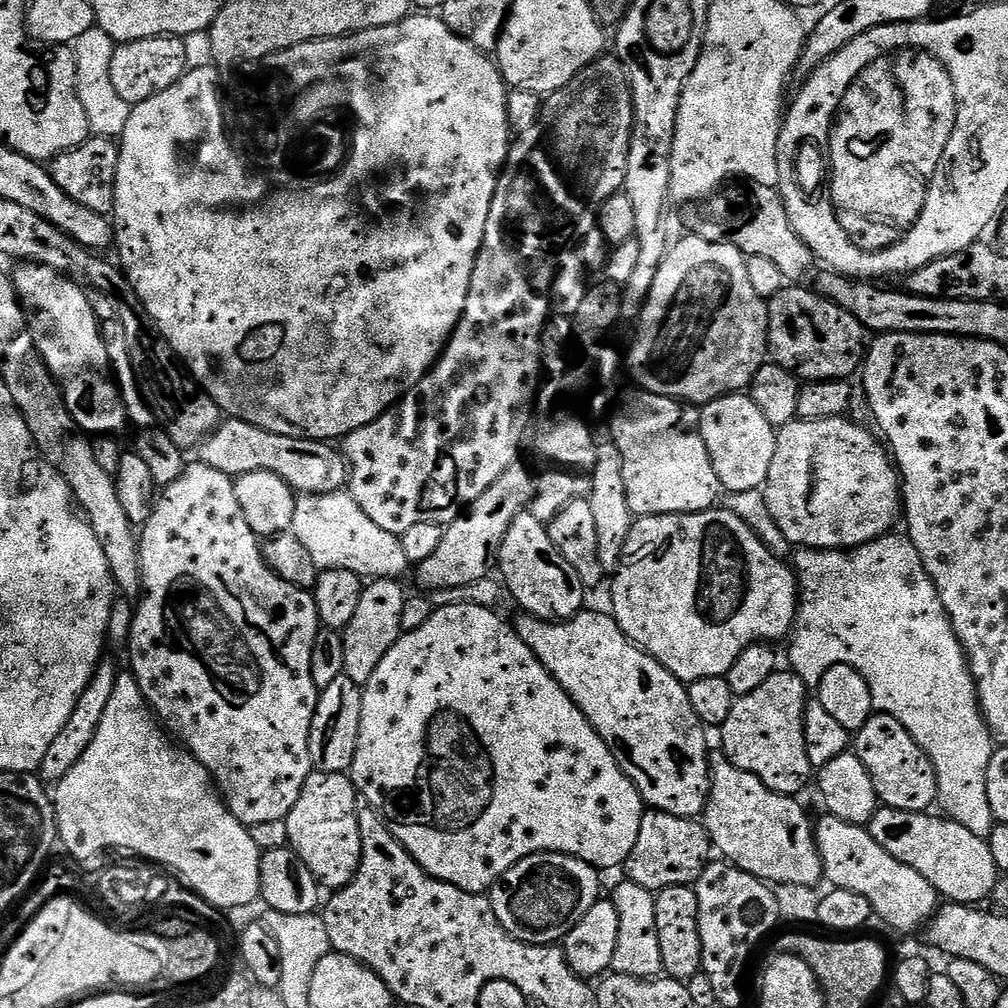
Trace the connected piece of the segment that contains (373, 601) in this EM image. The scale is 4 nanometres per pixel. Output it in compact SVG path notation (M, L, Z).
M373 579L365 587L362 598L358 598L358 610L354 618L342 629L345 646L345 668L343 676L350 682L366 685L374 678L374 670L378 670L378 662L386 658L386 654L396 645L402 633L402 606L406 599L406 591L399 579Z

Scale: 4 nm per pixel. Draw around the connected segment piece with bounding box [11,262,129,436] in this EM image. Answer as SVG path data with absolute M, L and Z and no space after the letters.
M24 262L19 265L17 272L11 273L16 292L20 296L25 312L28 313L28 325L32 331L32 337L44 365L50 370L50 374L60 385L60 392L64 395L64 401L68 403L70 414L74 422L82 431L96 436L111 436L120 434L124 424L129 423L128 412L124 408L124 402L120 398L119 387L110 371L110 351L104 345L104 336L100 333L101 321L97 320L94 310L88 301L88 292L83 287L72 281L65 273L55 272L45 264Z

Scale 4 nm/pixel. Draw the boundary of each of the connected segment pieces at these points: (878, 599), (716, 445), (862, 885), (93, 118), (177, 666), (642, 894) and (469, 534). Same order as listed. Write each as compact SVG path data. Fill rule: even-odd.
M896 535L880 536L870 544L851 550L820 552L817 548L802 548L795 553L800 603L790 633L792 645L788 648L788 660L792 664L789 665L809 686L819 685L820 679L838 666L858 670L858 674L866 678L866 686L870 686L873 709L881 716L902 722L910 738L914 738L930 758L938 778L939 811L947 819L958 822L958 826L966 826L970 834L987 840L998 823L994 810L990 810L990 794L986 794L986 774L994 751L992 731L980 713L972 669L942 606L942 598L930 574L926 574L926 566L922 566L914 542L907 535Z
M743 391L729 392L727 396L719 396L717 400L711 400L710 403L703 405L703 407L699 409L698 419L700 422L702 442L706 442L706 454L710 454L710 462L714 466L714 474L718 474L718 482L720 483L721 489L723 489L725 493L761 491L770 474L770 462L774 462L774 450L776 449L776 434L778 429L770 422L766 422L766 417L763 416L762 410L758 410L758 402L754 402L751 395L745 394Z
M827 814L821 816L821 820L815 821L814 827L816 845L824 863L824 880L827 883L830 882L829 885L832 888L854 890L854 894L862 894L862 898L866 898L866 902L870 902L873 913L877 917L881 916L896 932L912 932L915 928L920 927L923 929L938 911L938 903L936 904L938 894L934 890L934 886L930 886L930 882L926 882L926 878L922 878L922 874L918 874L918 870L910 870L910 866L898 862L898 858L886 854L886 850L882 850L882 846L878 846L878 842L874 842L867 827L842 822L836 816Z
M98 26L91 28L90 30L86 30L86 34L82 34L82 38L78 38L75 42L76 93L82 102L82 110L86 110L88 131L92 136L119 138L126 130L126 122L130 122L132 105L128 104L122 98L118 98L118 94L115 92L114 86L110 83L110 58L114 58L116 45L117 41L112 40L110 38L110 34L106 34L106 30L102 30Z
M199 462L189 463L184 473L174 482L163 485L154 506L154 514L150 514L150 522L142 525L138 536L144 587L143 595L139 597L134 608L136 617L132 623L132 634L126 641L126 649L128 648L128 660L132 663L131 675L136 677L148 707L158 717L159 723L212 775L234 818L238 818L245 826L251 826L285 819L290 810L294 810L294 804L298 802L309 776L314 771L310 758L310 730L316 713L318 691L311 677L311 654L316 637L322 631L322 625L316 609L315 595L298 586L290 586L290 582L278 578L278 574L274 574L265 562L261 541L254 534L254 530L250 530L250 522L246 522L246 514L242 514L238 494L234 494L235 485L233 477Z
M629 879L623 881L616 888L616 893L610 896L612 903L617 908L618 922L618 942L614 949L614 956L611 964L611 971L617 976L633 976L639 980L650 980L659 977L664 972L662 962L662 946L658 943L658 914L656 913L656 897L650 890L638 886Z
M514 466L482 494L474 503L464 509L458 519L444 528L442 542L434 554L415 565L417 589L432 592L448 592L451 588L467 588L489 579L491 570L497 563L500 547L506 538L506 530L523 512L529 511L531 502L536 497L536 480L526 469Z

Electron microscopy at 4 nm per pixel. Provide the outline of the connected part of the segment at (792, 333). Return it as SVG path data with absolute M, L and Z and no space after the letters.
M786 286L777 294L775 298L767 301L768 305L768 351L767 355L770 357L771 363L782 366L786 370L790 370L796 377L801 381L811 382L813 380L843 380L845 378L851 377L851 372L861 367L862 357L866 352L866 330L861 326L858 321L850 315L846 310L842 310L835 304L833 300L828 300L824 296L821 296L819 292L815 290L809 290L800 288L804 286Z

